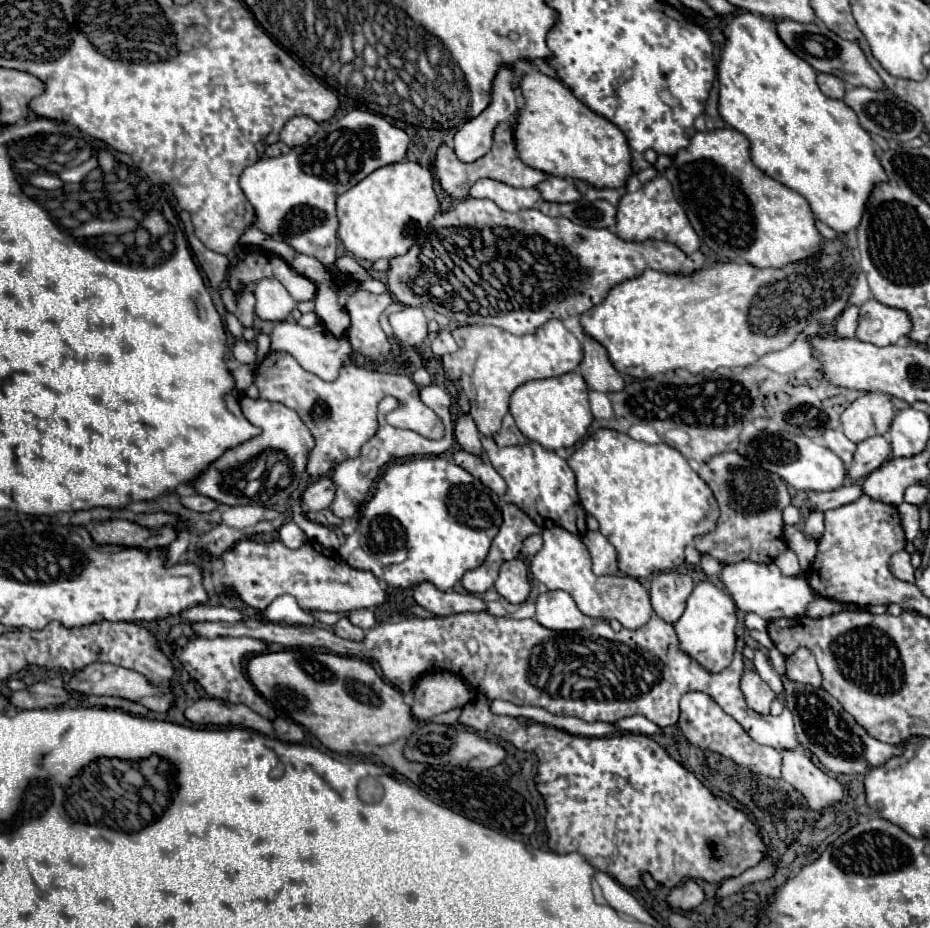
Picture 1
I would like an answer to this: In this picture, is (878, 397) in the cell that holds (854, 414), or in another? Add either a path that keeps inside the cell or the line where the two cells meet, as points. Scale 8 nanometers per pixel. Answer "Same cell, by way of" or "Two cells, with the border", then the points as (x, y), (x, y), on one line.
Same cell, by way of (868, 406)

